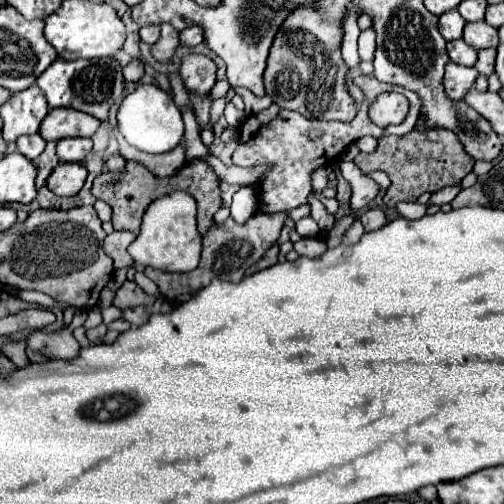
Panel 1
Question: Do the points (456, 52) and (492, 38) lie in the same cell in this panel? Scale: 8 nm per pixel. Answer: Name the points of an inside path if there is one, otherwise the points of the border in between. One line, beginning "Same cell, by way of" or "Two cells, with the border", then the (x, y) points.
Two cells, with the border (462, 39), (467, 44), (469, 44), (469, 46), (472, 46), (473, 48), (475, 48), (475, 50), (478, 51)

